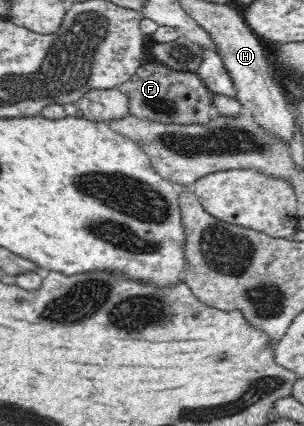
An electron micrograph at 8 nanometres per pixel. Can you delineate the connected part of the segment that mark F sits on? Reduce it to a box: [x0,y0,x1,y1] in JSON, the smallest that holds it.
[116,59,214,126]

